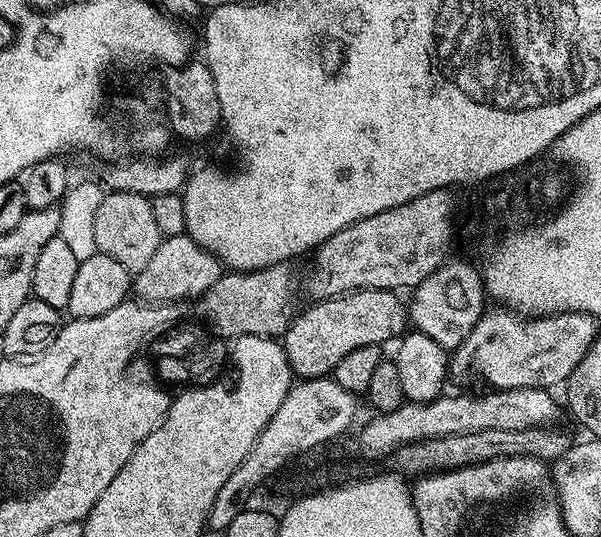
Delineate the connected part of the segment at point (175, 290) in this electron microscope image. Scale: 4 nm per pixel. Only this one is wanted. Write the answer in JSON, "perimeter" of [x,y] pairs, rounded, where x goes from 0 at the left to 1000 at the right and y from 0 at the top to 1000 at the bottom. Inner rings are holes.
{"perimeter":[[[281,438],[266,451],[261,471],[221,520],[221,542],[233,559],[248,564],[301,564],[329,559],[343,546],[348,531],[374,508],[374,499],[363,479],[348,471],[328,449],[309,438]]]}

